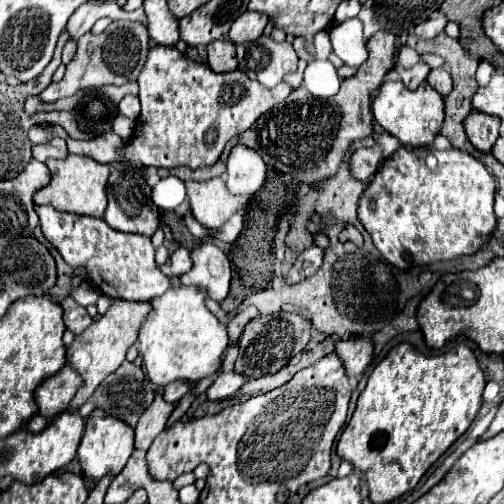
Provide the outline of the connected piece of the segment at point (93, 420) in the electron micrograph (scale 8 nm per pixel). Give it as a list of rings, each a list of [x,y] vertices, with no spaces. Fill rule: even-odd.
[[[96,408],[86,420],[86,432],[78,448],[78,460],[80,460],[82,474],[88,476],[92,482],[102,480],[104,476],[110,476],[110,478],[118,476],[122,468],[126,466],[132,454],[132,448],[134,448],[134,430],[122,420],[116,420],[114,416],[108,416],[106,412],[100,412]]]

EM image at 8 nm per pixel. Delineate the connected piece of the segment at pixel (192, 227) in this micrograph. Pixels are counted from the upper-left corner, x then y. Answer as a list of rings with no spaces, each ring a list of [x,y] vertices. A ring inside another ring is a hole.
[[[186,214],[186,216],[184,216],[184,224],[186,224],[186,228],[190,230],[190,234],[192,234],[194,238],[200,238],[200,240],[202,240],[202,238],[208,236],[208,230],[206,230],[204,226],[200,226],[200,224],[192,218],[192,214]]]

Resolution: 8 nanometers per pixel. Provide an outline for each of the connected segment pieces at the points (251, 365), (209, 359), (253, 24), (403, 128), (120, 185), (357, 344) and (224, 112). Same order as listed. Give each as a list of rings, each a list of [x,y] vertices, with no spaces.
[[[278,312],[270,316],[252,318],[238,340],[238,358],[234,362],[234,372],[242,374],[246,380],[276,374],[280,372],[280,368],[288,366],[294,356],[304,352],[310,338],[312,338],[312,322],[300,314]]]
[[[180,286],[178,290],[168,288],[164,296],[150,300],[154,310],[140,328],[138,350],[144,358],[148,378],[158,388],[164,388],[174,380],[196,384],[222,368],[222,356],[230,344],[226,324],[204,306],[204,298],[204,292],[198,288]]]
[[[244,12],[230,28],[230,42],[232,44],[242,44],[242,42],[252,42],[256,40],[268,24],[268,16],[264,12]]]
[[[388,80],[372,100],[372,114],[386,132],[402,142],[402,146],[430,146],[444,122],[444,100],[428,82],[422,82],[416,90],[408,90],[400,80]]]
[[[112,168],[108,178],[108,208],[104,212],[104,220],[120,232],[134,232],[134,234],[148,234],[152,236],[160,226],[160,210],[152,202],[152,188],[146,184],[146,178],[138,170],[118,170]]]
[[[352,338],[336,342],[336,354],[342,360],[348,378],[358,378],[372,360],[372,342],[370,338]]]
[[[168,46],[150,48],[144,70],[138,76],[142,114],[136,120],[134,134],[126,148],[126,158],[158,168],[188,166],[196,170],[212,166],[230,138],[248,130],[256,118],[292,92],[288,82],[266,88],[238,70],[218,74],[206,62],[196,62],[202,58],[194,48],[186,54]]]

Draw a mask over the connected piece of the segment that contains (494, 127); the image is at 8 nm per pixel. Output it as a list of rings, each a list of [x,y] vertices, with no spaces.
[[[472,112],[472,116],[468,116],[466,120],[468,138],[474,144],[474,148],[480,152],[492,150],[498,138],[498,128],[500,128],[500,120],[488,114],[480,114],[480,112]]]

